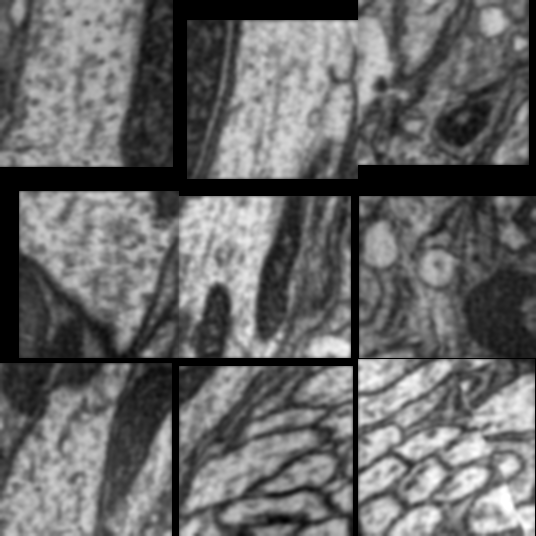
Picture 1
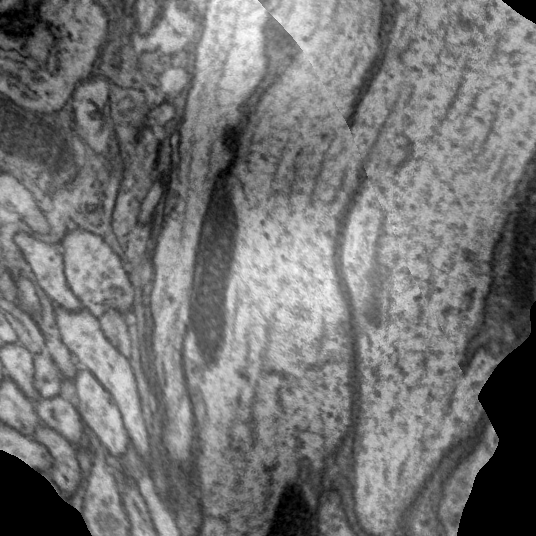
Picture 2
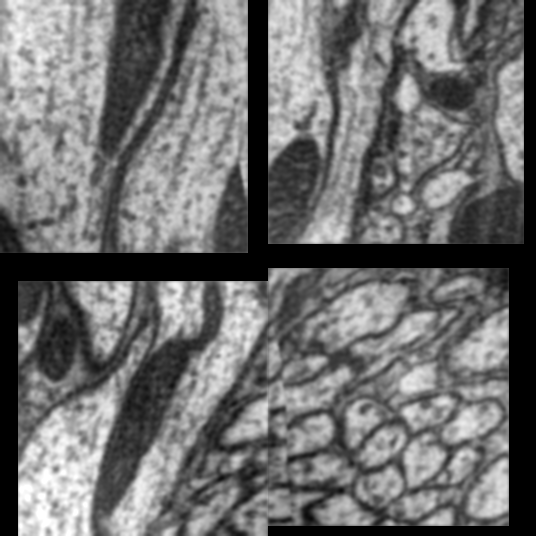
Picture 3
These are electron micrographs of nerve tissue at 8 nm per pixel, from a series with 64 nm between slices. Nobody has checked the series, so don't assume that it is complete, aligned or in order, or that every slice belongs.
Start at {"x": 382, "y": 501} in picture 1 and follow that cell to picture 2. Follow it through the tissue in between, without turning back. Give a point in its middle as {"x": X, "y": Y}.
{"x": 9, "y": 404}

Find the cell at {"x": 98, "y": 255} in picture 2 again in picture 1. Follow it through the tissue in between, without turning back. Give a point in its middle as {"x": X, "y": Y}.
{"x": 372, "y": 367}

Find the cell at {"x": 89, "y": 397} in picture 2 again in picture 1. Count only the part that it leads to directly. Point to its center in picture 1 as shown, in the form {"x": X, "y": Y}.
{"x": 310, "y": 471}

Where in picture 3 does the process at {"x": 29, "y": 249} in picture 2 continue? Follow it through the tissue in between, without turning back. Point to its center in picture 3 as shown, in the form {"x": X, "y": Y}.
{"x": 418, "y": 329}

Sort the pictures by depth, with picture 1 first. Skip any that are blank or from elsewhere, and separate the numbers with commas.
1, 3, 2

